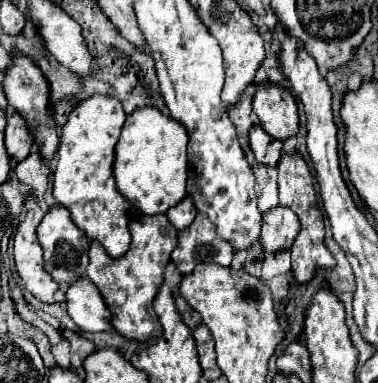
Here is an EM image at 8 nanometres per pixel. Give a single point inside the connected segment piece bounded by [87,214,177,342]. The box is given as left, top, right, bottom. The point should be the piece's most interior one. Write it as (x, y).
(129, 284)

